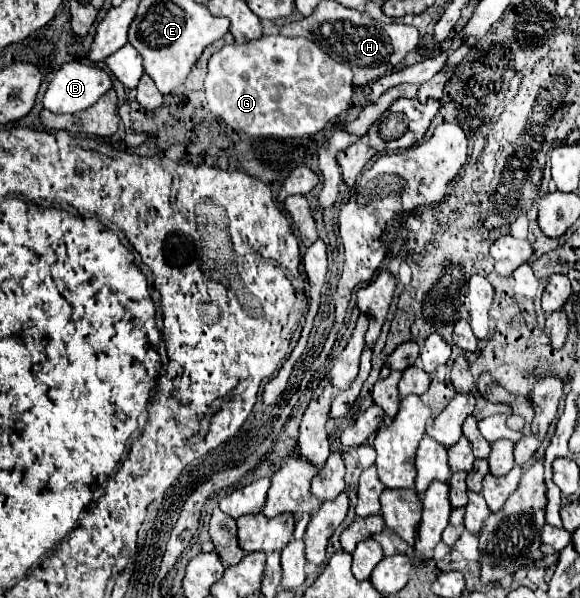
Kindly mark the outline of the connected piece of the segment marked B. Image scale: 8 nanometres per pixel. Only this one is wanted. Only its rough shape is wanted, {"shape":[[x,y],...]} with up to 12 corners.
{"shape":[[61,65],[43,97],[53,113],[77,113],[111,89],[101,67]]}

